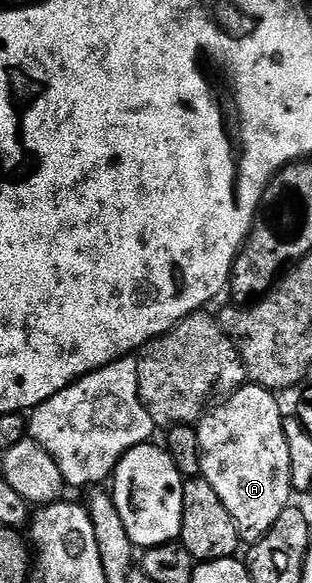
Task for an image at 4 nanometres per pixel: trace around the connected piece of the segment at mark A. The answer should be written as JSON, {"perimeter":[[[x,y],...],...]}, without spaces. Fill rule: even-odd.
{"perimeter":[[[243,385],[214,405],[219,407],[211,406],[196,424],[202,462],[201,478],[212,485],[212,489],[216,489],[216,497],[224,501],[224,509],[228,509],[236,525],[239,540],[246,545],[259,543],[270,532],[280,513],[286,511],[286,498],[294,491],[292,456],[288,454],[288,437],[284,437],[284,414],[278,399],[275,392],[264,387]]]}

